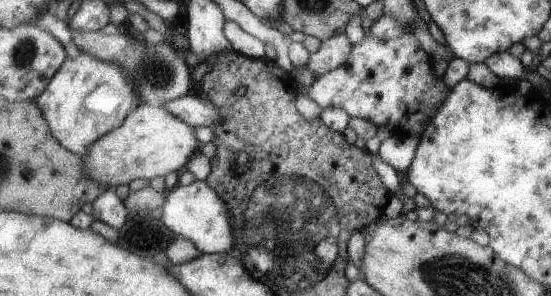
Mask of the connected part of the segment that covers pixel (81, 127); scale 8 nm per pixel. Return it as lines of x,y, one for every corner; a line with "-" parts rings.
80,50
76,58
68,56
64,60
59,72
52,76
46,90
34,102
43,112
52,136
64,148
82,157
90,144
123,124
128,112
134,108
135,89
128,84
128,74
122,70
122,66
114,64
112,60
98,60

